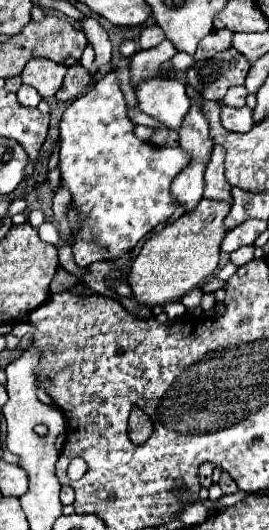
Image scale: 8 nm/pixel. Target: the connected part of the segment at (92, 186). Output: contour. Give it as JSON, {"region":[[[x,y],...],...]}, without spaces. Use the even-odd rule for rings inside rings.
{"region":[[[106,73],[88,93],[72,101],[60,121],[60,177],[62,185],[70,187],[72,203],[86,215],[82,231],[74,237],[72,251],[78,267],[88,267],[94,261],[120,257],[136,247],[136,243],[156,225],[168,221],[178,207],[170,193],[170,185],[180,169],[188,167],[188,153],[180,147],[156,147],[140,141],[134,135],[134,123],[128,119],[126,101],[116,73]]]}

